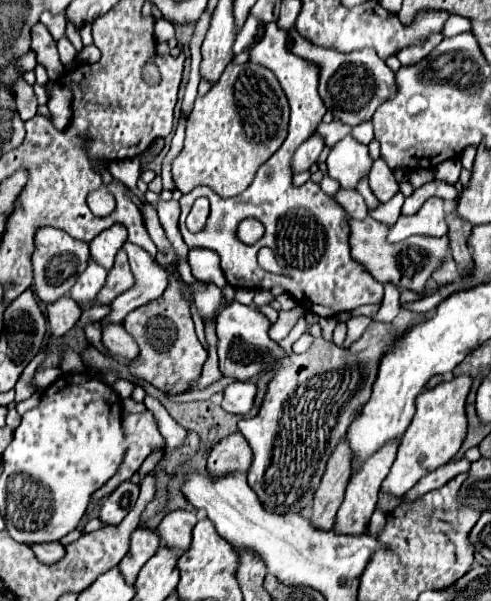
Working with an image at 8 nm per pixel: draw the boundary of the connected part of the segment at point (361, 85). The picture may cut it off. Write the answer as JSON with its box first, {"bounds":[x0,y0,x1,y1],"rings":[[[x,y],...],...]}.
{"bounds":[291,28,397,126],"rings":[[[291,28],[293,38],[293,52],[301,54],[301,58],[309,58],[311,62],[317,62],[321,66],[321,82],[319,82],[319,94],[327,110],[331,108],[333,116],[349,122],[351,126],[357,126],[361,122],[371,120],[375,110],[381,102],[393,98],[397,94],[397,82],[395,72],[377,56],[373,48],[357,50],[357,52],[337,52],[337,50],[325,50],[319,46],[313,46],[309,40],[301,38],[295,28]]]}

